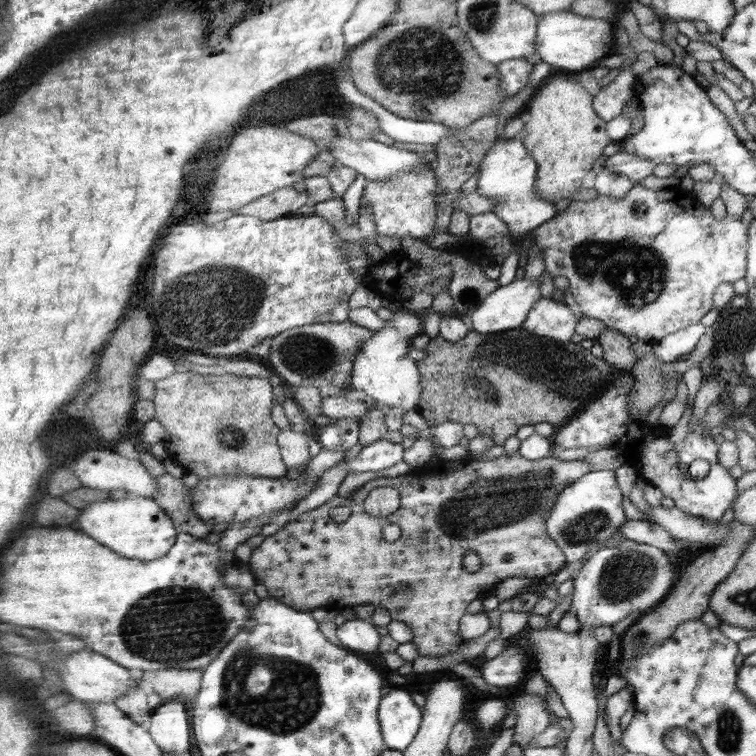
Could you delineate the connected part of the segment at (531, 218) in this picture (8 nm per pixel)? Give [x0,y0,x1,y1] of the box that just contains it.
[477,139,556,244]

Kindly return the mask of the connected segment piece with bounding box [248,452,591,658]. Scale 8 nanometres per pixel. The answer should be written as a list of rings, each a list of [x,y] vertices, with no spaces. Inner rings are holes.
[[[518,452],[484,461],[469,459],[469,464],[462,464],[460,470],[452,470],[452,468],[450,468],[450,470],[441,472],[436,469],[426,469],[417,473],[412,472],[394,478],[379,477],[368,481],[347,497],[340,497],[337,494],[334,498],[328,500],[328,502],[318,506],[318,508],[299,514],[292,523],[286,523],[277,533],[267,536],[261,545],[252,549],[248,564],[250,564],[250,567],[257,574],[257,578],[266,586],[271,598],[284,601],[287,605],[291,605],[295,609],[305,610],[306,612],[313,611],[317,608],[338,609],[342,612],[349,612],[352,607],[358,604],[373,604],[377,608],[385,608],[388,610],[390,616],[392,616],[392,620],[405,622],[405,624],[408,624],[408,626],[412,628],[414,639],[412,639],[411,642],[416,645],[420,656],[432,656],[432,658],[436,658],[436,656],[446,656],[446,654],[452,654],[452,652],[460,650],[460,642],[465,639],[460,635],[460,622],[466,615],[466,608],[468,608],[468,604],[470,604],[472,600],[484,599],[491,595],[493,588],[505,578],[530,577],[541,580],[548,574],[556,575],[566,566],[568,562],[565,560],[565,553],[562,552],[562,549],[557,543],[546,533],[546,518],[549,516],[549,511],[554,508],[554,503],[559,499],[558,495],[561,494],[561,490],[570,486],[575,480],[580,479],[581,476],[588,474],[590,471],[591,466],[587,463],[586,459],[566,461],[561,460],[559,457],[552,456],[540,460],[528,460]],[[385,486],[391,486],[398,490],[401,496],[401,505],[396,512],[393,512],[386,518],[373,517],[364,510],[364,499],[374,487]],[[334,506],[348,506],[351,510],[350,517],[341,523],[335,522],[330,515],[328,515],[330,508],[334,508]],[[387,524],[398,524],[400,527],[401,535],[397,540],[394,540],[394,542],[385,540],[384,537],[382,537],[382,528]],[[469,550],[475,550],[482,561],[481,569],[476,572],[468,572],[468,570],[462,566],[462,557]]]

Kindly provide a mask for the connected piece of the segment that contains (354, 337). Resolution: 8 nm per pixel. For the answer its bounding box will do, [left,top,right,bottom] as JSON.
[267,320,374,389]

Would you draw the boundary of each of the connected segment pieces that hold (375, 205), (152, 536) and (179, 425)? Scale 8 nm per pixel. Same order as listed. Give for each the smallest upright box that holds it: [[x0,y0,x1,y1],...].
[[359,169,441,238],[76,496,177,561],[154,368,287,479]]

